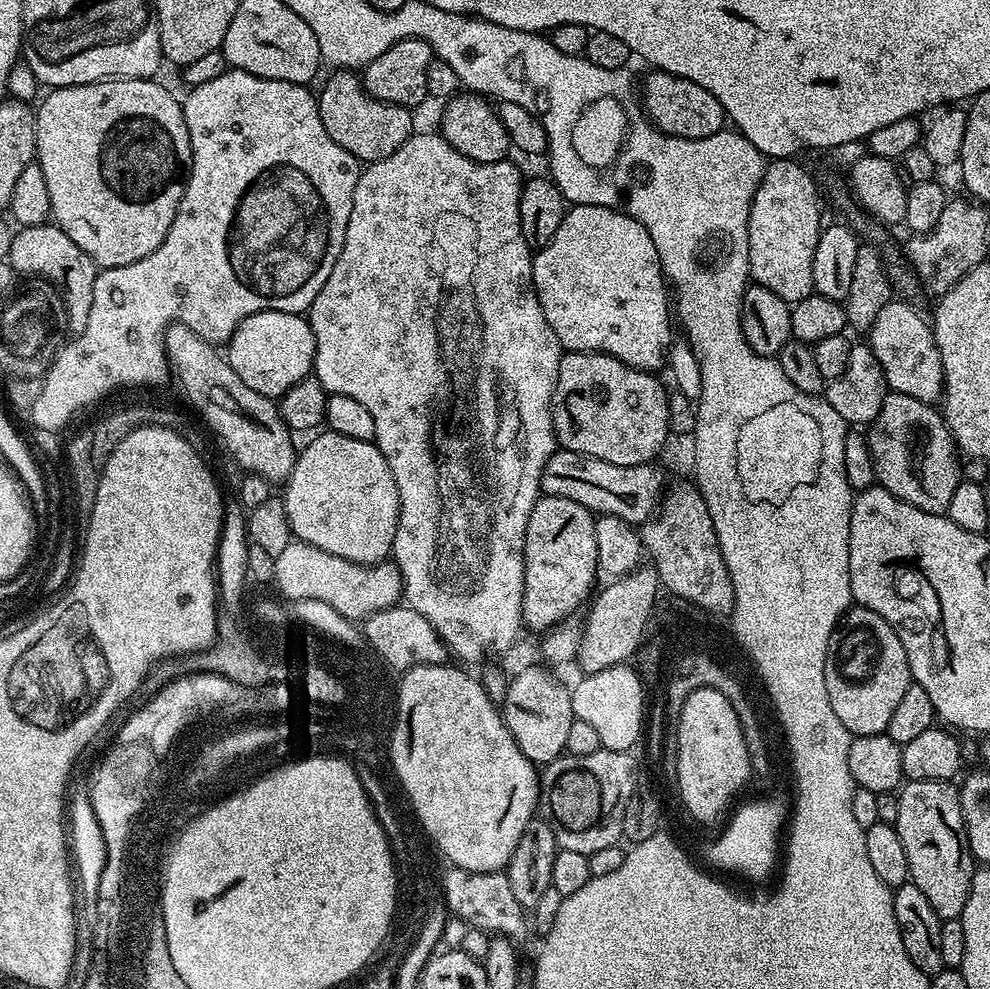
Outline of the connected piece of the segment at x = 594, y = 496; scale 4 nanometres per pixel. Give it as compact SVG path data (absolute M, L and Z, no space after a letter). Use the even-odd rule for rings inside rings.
M557 450L546 462L540 479L540 490L545 496L570 498L578 506L586 506L593 514L617 516L633 526L651 520L665 491L664 476L656 472L657 465L614 466L614 462L602 462L602 458L590 458L586 454Z

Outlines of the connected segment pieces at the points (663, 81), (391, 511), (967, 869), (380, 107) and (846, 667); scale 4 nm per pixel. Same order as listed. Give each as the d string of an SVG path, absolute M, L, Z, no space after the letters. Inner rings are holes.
M652 70L649 73L644 84L642 80L642 107L645 116L661 132L678 138L706 138L725 127L724 108L710 90L702 90L698 82L678 78L669 72Z
M331 430L316 435L311 437L313 440L305 448L303 445L299 449L294 470L283 485L282 499L286 506L286 518L290 518L293 537L301 544L326 550L326 554L346 558L352 564L387 561L400 521L400 495L386 458L370 440L346 438Z
M908 780L898 792L898 818L894 827L906 850L910 883L926 894L926 899L930 906L934 906L941 921L960 919L970 890L974 857L968 848L968 836L964 833L959 787L950 780Z
M336 70L331 74L333 76L325 82L324 89L318 92L320 117L322 126L326 126L326 134L361 162L390 158L390 154L413 135L413 113L397 104L374 98L364 89L361 77L355 71Z
M859 606L849 608L841 616L836 631L828 640L824 677L830 706L834 706L834 714L838 714L838 722L842 722L842 726L846 726L846 730L852 733L853 737L887 733L888 723L898 707L898 701L914 682L906 658L906 650L902 650L902 642L890 626L890 622L886 622L882 614L874 614L874 610Z

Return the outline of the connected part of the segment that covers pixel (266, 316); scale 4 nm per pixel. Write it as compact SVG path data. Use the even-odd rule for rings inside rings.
M259 312L246 318L234 330L226 345L230 366L258 394L279 398L299 380L305 380L316 363L316 339L312 325L294 312Z

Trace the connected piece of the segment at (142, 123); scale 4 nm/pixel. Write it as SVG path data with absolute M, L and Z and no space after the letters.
M155 79L146 80L100 80L96 84L79 84L69 88L53 88L39 101L36 108L36 160L42 174L46 178L46 190L50 190L52 203L51 219L63 230L101 269L126 266L130 262L138 262L146 258L146 254L154 254L158 246L166 238L170 226L176 217L178 206L182 202L184 185L188 183L188 170L192 166L192 151L190 150L190 134L186 130L184 110L179 99L175 100Z

